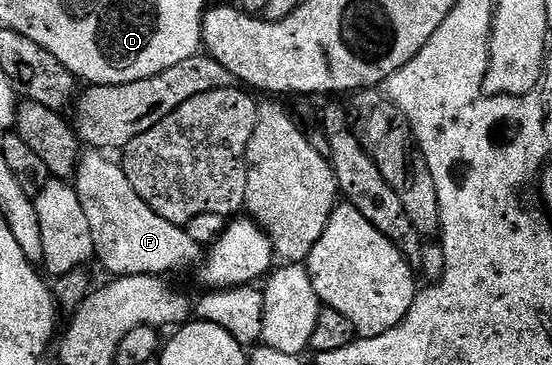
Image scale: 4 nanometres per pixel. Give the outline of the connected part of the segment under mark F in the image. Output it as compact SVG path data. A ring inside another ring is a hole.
M84 153L76 164L74 186L78 201L82 201L82 213L86 213L86 221L90 221L90 233L96 246L95 258L109 271L109 276L122 275L154 275L167 276L167 271L180 271L188 267L202 255L201 244L190 241L190 233L184 227L166 221L166 217L158 217L138 193L134 193L134 185L126 177L123 166L119 162L111 163L104 153Z

